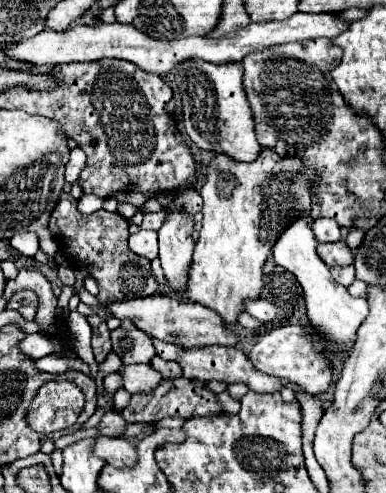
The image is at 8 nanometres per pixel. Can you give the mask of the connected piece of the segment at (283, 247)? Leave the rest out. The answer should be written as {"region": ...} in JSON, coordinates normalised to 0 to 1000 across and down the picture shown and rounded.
{"region":[[[780,436],[728,473],[728,481],[712,489],[702,509],[707,509],[712,533],[728,538],[733,546],[754,550],[769,562],[769,570],[780,574],[780,582],[790,590],[801,651],[826,671],[826,680],[863,696],[915,700],[920,675],[925,675],[935,651],[956,635],[956,619],[946,606],[909,602],[904,590],[858,562],[852,542],[832,529],[832,521],[821,521],[821,497],[826,497],[826,489],[811,481],[806,444]]]}

